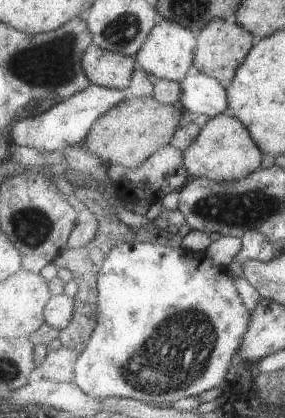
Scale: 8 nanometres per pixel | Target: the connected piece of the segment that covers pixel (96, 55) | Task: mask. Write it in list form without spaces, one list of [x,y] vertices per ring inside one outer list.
[[[92,44],[84,53],[83,67],[94,85],[123,89],[131,86],[136,61],[136,56],[126,56]]]

